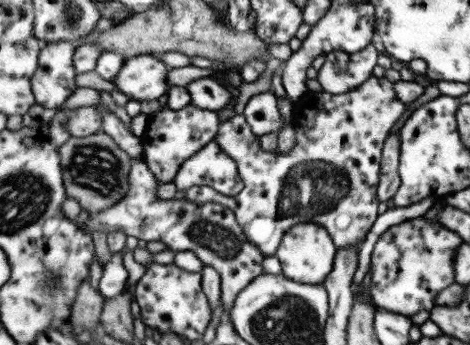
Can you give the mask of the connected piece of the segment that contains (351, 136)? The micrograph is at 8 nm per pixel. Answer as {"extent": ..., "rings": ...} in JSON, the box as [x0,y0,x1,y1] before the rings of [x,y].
{"extent":[184,75,406,256],"rings":[[[371,75],[349,92],[331,94],[308,90],[292,101],[290,120],[295,129],[295,144],[287,152],[265,152],[259,146],[258,136],[250,131],[242,114],[229,117],[216,129],[214,141],[236,164],[242,190],[236,196],[224,196],[211,187],[193,185],[185,190],[184,200],[190,204],[215,202],[228,208],[244,237],[264,256],[274,255],[280,238],[298,222],[313,222],[322,226],[330,236],[336,251],[362,242],[377,214],[377,185],[380,175],[380,156],[384,140],[394,122],[403,114],[406,104],[397,100],[392,83],[385,77]]]}

